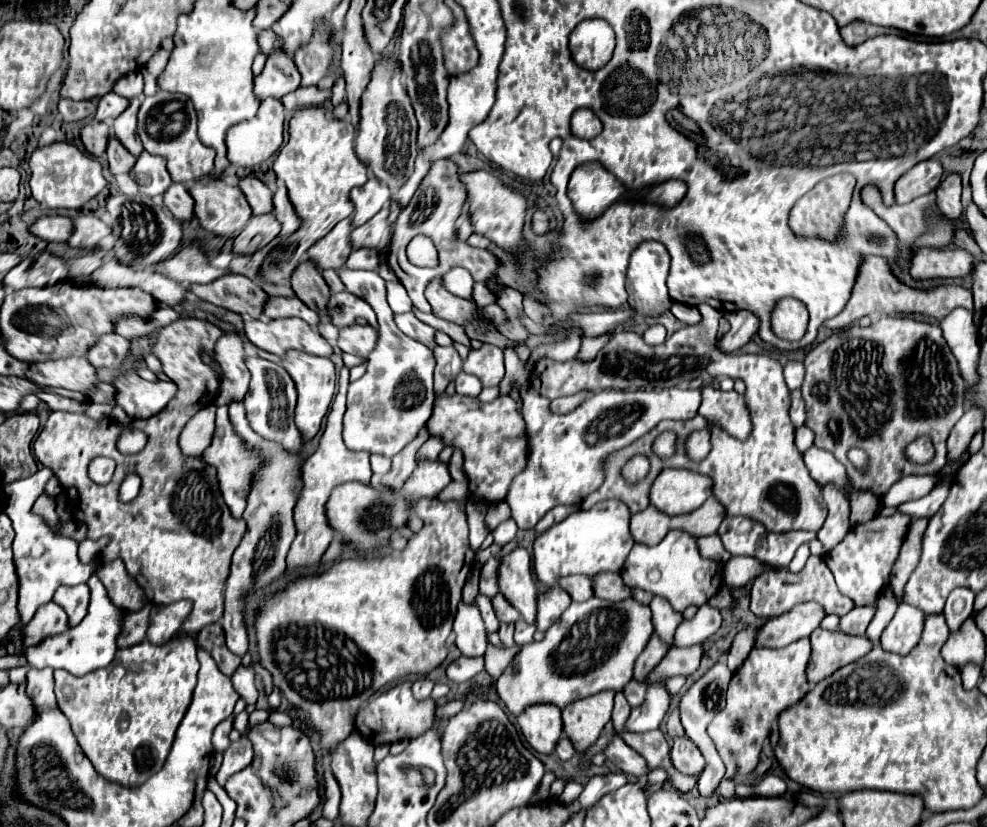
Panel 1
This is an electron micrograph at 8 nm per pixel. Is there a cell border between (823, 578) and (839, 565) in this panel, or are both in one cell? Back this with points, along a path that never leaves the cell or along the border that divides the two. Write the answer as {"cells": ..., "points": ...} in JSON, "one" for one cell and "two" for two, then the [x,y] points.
{"cells":"two","points":[[824,558],[828,568],[830,568],[830,572],[834,574],[838,590],[844,596],[851,598],[855,606]]}

